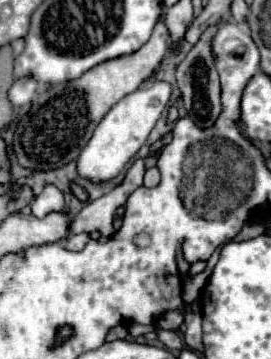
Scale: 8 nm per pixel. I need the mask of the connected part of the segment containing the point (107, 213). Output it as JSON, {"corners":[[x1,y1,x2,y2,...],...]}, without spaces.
{"corners":[[134,160,134,164,130,166,124,182,120,186,116,186,114,190,110,190,106,196,88,202,72,220,70,220,70,234,80,234,80,232,94,232,98,230,102,236,112,236,114,228,112,228,112,216,114,210,124,206,128,196,142,186,142,178,144,178,144,160]]}

